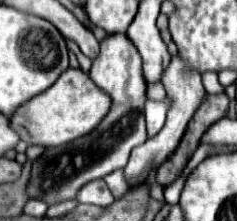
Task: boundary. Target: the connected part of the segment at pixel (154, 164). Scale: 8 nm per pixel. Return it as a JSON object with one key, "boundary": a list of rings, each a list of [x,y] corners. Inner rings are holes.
{"boundary":[[[178,55],[170,61],[168,69],[162,73],[162,83],[166,87],[166,93],[170,93],[170,97],[174,97],[174,105],[170,107],[170,113],[168,113],[168,119],[166,119],[166,125],[162,127],[162,131],[154,137],[150,137],[144,145],[140,147],[134,147],[134,151],[130,153],[130,159],[124,167],[124,177],[126,181],[132,181],[132,179],[138,179],[146,169],[158,169],[180,145],[184,133],[186,133],[186,127],[190,123],[190,119],[194,117],[196,109],[202,105],[204,97],[206,97],[206,89],[202,85],[202,79],[198,73],[186,73],[186,77],[182,77],[182,63],[178,61]]]}

